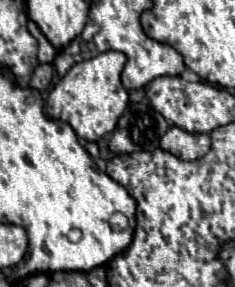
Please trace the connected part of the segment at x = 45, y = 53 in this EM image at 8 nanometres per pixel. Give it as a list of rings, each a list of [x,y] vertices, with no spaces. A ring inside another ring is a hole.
[[[30,19],[28,21],[28,31],[36,37],[36,41],[38,41],[38,45],[40,45],[40,49],[38,49],[38,59],[40,59],[40,63],[52,63],[52,59],[56,57],[56,49],[52,47],[52,43],[44,37],[44,33],[38,29],[38,25]]]

